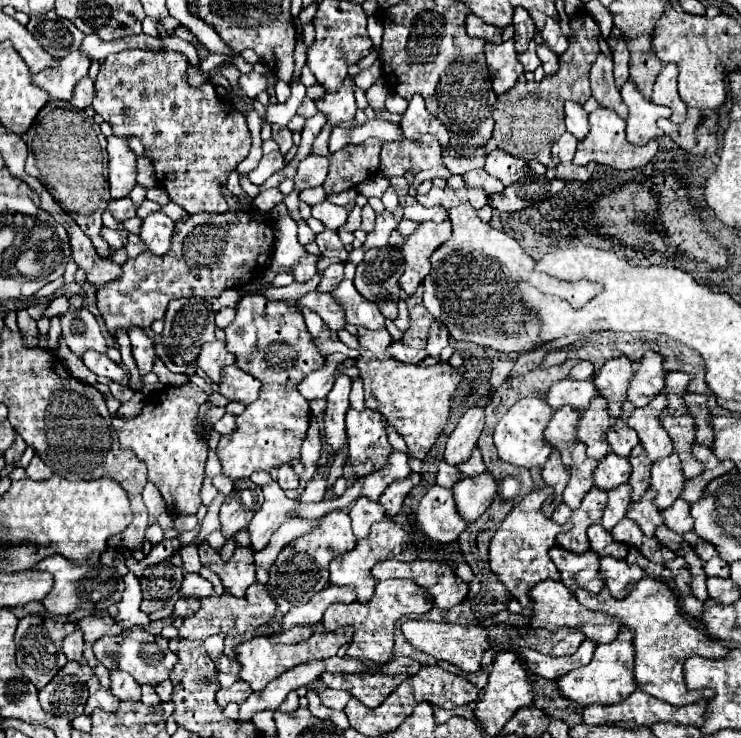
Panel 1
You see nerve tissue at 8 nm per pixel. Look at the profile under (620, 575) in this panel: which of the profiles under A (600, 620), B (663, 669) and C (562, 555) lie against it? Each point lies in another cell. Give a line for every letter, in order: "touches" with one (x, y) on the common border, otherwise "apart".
A: apart
B: touches (623, 595)
C: touches (599, 572)

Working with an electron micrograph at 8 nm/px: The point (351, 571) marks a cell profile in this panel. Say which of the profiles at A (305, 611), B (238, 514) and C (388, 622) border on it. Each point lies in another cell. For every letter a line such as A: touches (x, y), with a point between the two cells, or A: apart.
A: touches (346, 585)
B: apart
C: touches (371, 595)

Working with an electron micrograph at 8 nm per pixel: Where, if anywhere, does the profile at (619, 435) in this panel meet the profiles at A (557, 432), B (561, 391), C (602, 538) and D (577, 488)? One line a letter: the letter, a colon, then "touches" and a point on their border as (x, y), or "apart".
A: apart
B: apart
C: apart
D: apart

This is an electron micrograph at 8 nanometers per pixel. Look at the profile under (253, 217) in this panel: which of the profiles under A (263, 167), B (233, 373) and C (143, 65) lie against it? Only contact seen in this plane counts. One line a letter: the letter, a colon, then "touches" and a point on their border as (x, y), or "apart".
A: apart
B: apart
C: touches (214, 212)

